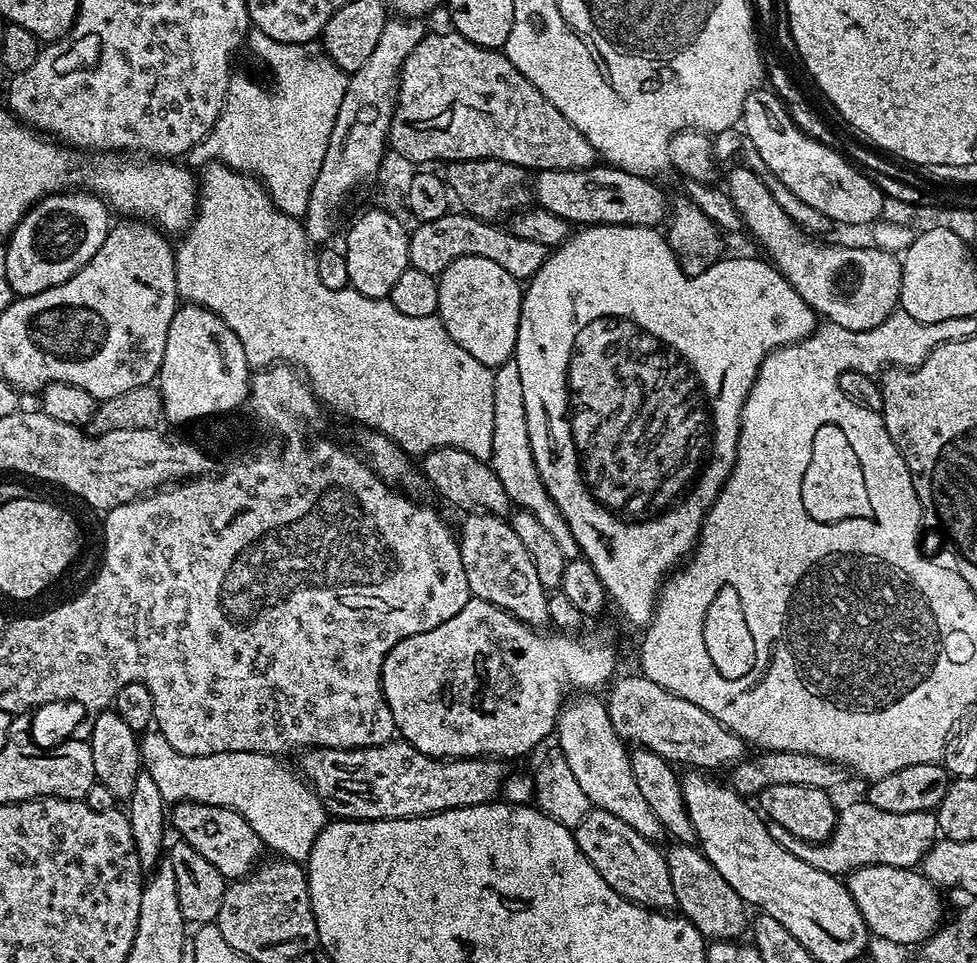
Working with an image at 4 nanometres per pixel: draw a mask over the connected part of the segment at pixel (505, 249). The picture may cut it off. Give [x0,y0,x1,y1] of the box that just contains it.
[408,210,549,282]

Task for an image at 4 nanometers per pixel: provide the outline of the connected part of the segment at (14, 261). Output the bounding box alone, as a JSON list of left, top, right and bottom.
[5,190,110,296]

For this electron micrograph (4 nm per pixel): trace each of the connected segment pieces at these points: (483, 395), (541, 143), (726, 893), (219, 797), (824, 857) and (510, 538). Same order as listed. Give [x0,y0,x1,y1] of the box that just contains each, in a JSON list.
[[175,162,495,461],[388,30,598,173],[666,843,750,941],[139,730,326,861],[768,802,938,877],[458,510,549,630]]

